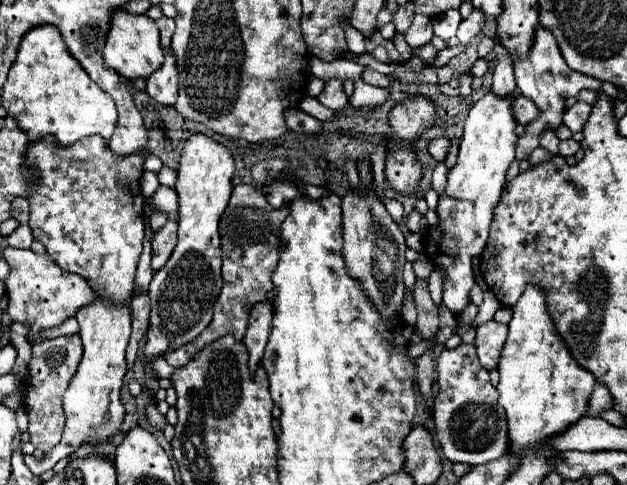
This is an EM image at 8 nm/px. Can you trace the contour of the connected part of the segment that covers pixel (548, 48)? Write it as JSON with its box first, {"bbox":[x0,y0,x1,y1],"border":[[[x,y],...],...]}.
{"bbox":[514,25,606,161],"border":[[[536,25],[536,33],[532,39],[532,47],[528,51],[528,55],[524,59],[516,57],[514,59],[514,75],[516,75],[516,83],[522,95],[526,95],[528,99],[534,99],[534,103],[538,105],[538,109],[542,111],[540,117],[530,123],[526,127],[526,133],[518,139],[516,145],[516,159],[524,161],[530,157],[530,153],[540,145],[540,133],[546,127],[556,129],[562,123],[562,111],[564,111],[564,103],[568,97],[576,97],[580,89],[592,89],[598,91],[600,87],[604,89],[606,83],[600,83],[594,77],[586,77],[578,71],[572,71],[570,67],[566,67],[566,61],[562,59],[562,53],[558,51],[558,43],[554,43],[554,35],[550,35],[550,31],[542,29],[542,25]]]}

